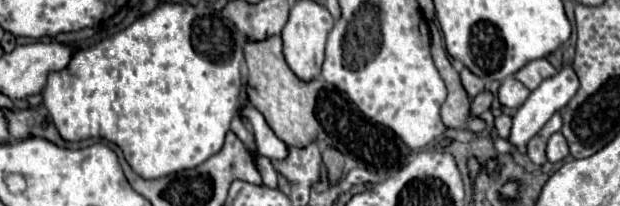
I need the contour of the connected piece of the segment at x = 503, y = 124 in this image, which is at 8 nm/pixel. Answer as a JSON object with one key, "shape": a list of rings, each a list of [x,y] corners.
{"shape":[[[501,114],[499,118],[495,118],[495,128],[497,128],[497,134],[499,134],[499,138],[509,138],[509,134],[511,134],[511,124],[513,124],[513,120],[511,120],[511,116],[505,116],[505,114]]]}

